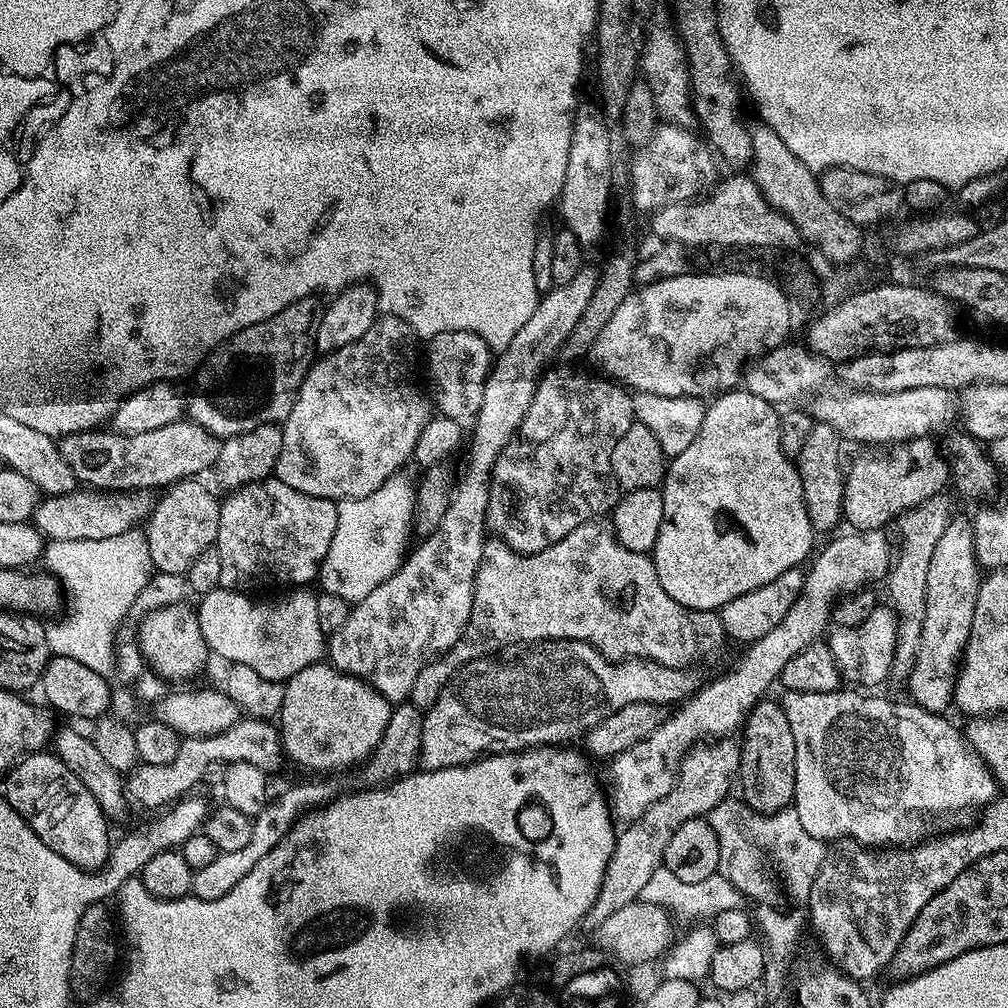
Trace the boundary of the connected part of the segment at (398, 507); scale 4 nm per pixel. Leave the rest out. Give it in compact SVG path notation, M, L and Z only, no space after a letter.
M397 474L360 500L341 500L337 503L338 526L318 577L323 591L355 602L366 598L370 590L389 580L400 569L409 547L408 527L412 528L414 524L416 491L404 474Z

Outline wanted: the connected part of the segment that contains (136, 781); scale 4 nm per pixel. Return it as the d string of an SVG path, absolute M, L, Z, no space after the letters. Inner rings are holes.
M241 718L234 726L213 736L190 736L176 745L176 756L168 764L145 764L132 769L126 776L126 795L133 805L160 808L185 797L190 788L204 776L204 768L211 764L227 766L234 762L250 762L258 770L272 774L282 760L280 729L264 718ZM248 719L248 720L247 720ZM164 804L164 805L163 805Z

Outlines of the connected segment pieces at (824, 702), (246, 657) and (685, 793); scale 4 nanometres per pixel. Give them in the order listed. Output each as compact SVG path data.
M788 692L782 707L786 718L790 718L790 726L794 730L794 738L808 751L808 777L797 781L796 799L794 801L794 816L801 828L809 837L817 836L820 840L839 842L851 838L861 842L871 842L876 846L884 846L887 840L896 840L904 832L907 824L912 824L916 816L926 812L956 812L968 808L971 804L985 806L998 796L998 781L992 774L991 768L981 760L980 756L972 751L967 739L944 716L935 716L935 711L924 706L917 706L911 702L895 704L892 700L883 700L880 696L859 696L856 692Z
M217 588L214 592L203 593L202 599L204 600L198 607L198 615L200 617L200 629L202 634L206 638L209 649L213 653L216 652L221 656L222 659L228 660L232 664L245 664L250 666L254 670L258 670L258 674L262 674L262 678L270 678L271 680L278 680L281 682L287 681L289 676L292 676L298 670L302 670L306 666L317 663L325 655L326 652L326 633L320 628L320 623L318 622L318 602L316 601L316 596L313 593L308 593L308 590L292 590L289 596L284 596L281 600L276 600L273 604L267 604L264 600L251 600L248 594L245 594L240 590L229 590L227 588Z
M731 740L717 741L711 744L699 744L680 761L676 782L666 797L654 803L641 816L638 825L631 825L630 830L617 837L617 845L608 864L604 886L592 908L584 917L584 924L594 930L606 918L639 899L643 886L646 886L654 870L663 865L663 860L674 834L686 821L708 816L726 798L730 788L730 778L736 767L742 764L741 745Z

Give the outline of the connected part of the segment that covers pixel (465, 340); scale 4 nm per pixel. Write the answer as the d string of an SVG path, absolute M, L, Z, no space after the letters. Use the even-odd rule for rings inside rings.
M442 331L429 341L426 368L430 370L437 411L458 421L473 419L485 398L485 383L491 373L489 341L476 332Z

